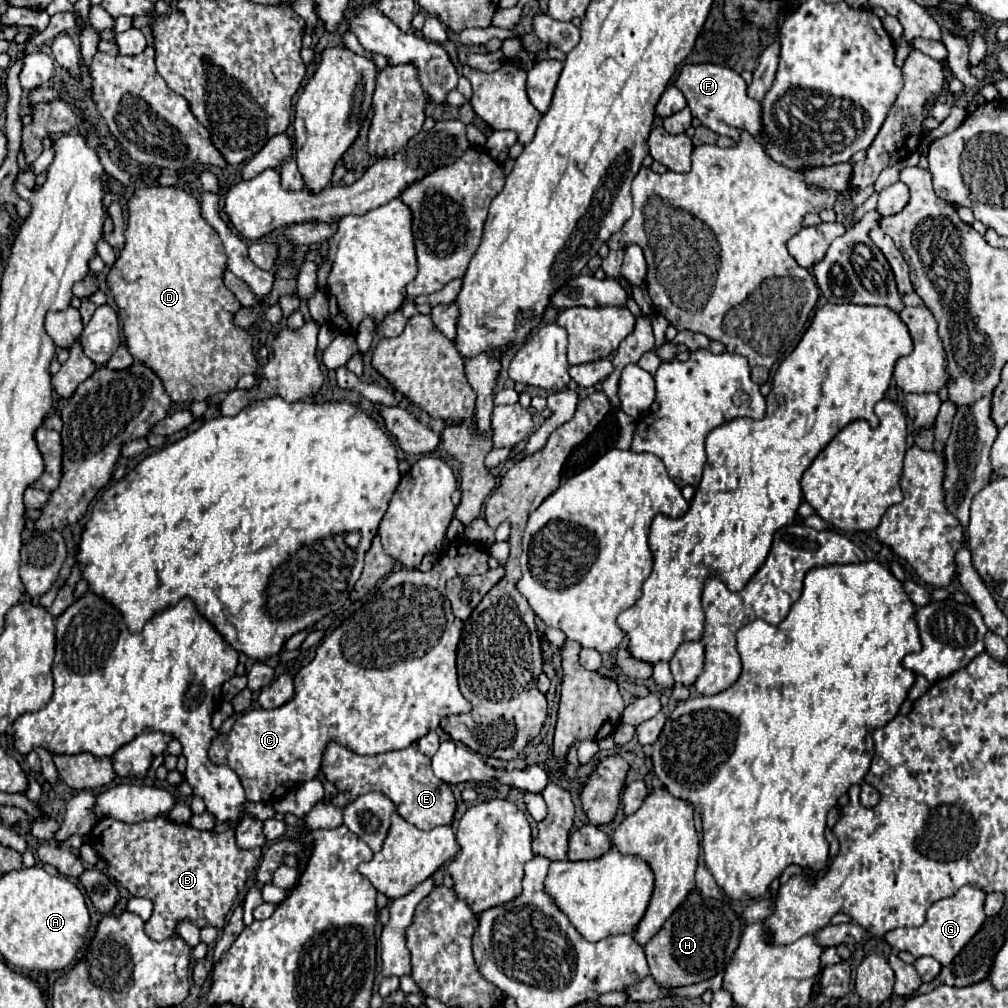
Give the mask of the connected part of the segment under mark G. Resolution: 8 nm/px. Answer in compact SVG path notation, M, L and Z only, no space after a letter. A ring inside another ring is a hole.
M963 885L953 897L933 903L929 907L925 923L921 927L891 929L885 935L885 941L897 951L909 951L915 957L929 955L929 957L935 957L941 965L947 965L947 963L951 963L951 959L955 959L955 955L959 955L959 951L971 941L971 937L983 925L983 921L985 921L983 903L985 903L985 893L979 887Z

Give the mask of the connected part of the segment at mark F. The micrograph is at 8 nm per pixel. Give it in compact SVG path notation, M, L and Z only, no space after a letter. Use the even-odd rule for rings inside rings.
M687 63L675 79L675 87L685 95L693 117L697 117L701 125L709 127L717 135L727 135L733 141L739 141L741 131L747 129L763 145L763 123L759 123L761 103L747 95L747 83L733 69L713 63Z

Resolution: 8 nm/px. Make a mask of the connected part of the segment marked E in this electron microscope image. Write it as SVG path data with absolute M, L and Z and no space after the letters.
M329 743L323 757L323 773L327 781L337 785L339 793L349 791L351 799L357 799L359 795L369 791L379 791L387 795L395 803L397 813L417 829L433 829L439 825L451 825L453 821L455 813L453 791L447 783L443 783L433 775L431 759L419 751L417 743L409 745L407 749L371 757L351 753L347 747L341 747L337 743Z

